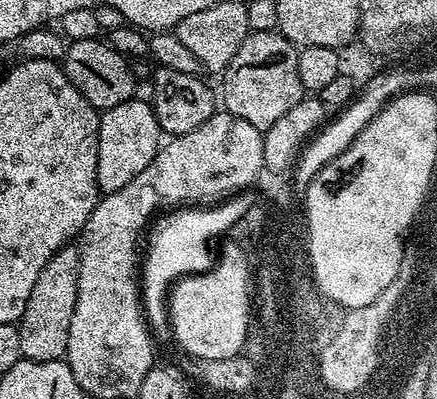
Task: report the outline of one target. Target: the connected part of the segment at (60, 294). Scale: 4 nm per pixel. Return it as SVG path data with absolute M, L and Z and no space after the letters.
M74 243L65 244L59 248L49 262L37 274L37 282L29 293L29 302L25 302L25 314L19 319L21 334L21 354L24 360L33 362L53 362L64 359L69 346L69 322L73 322L73 306L77 306L77 282L79 281L79 250Z

